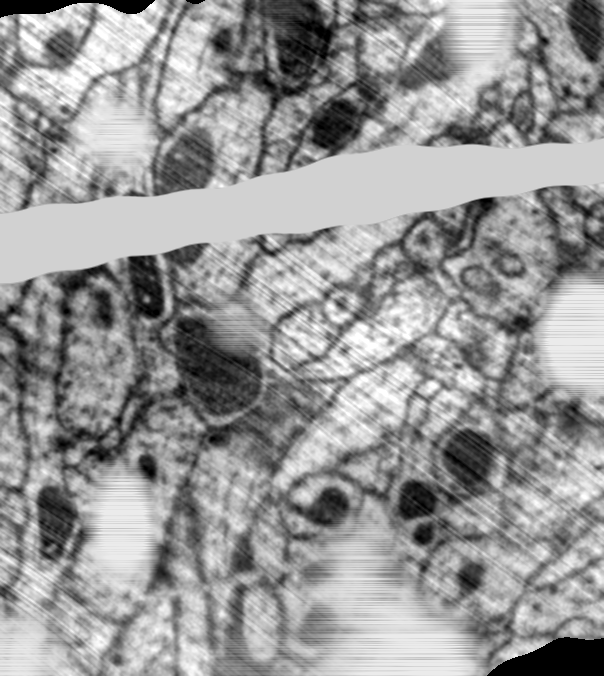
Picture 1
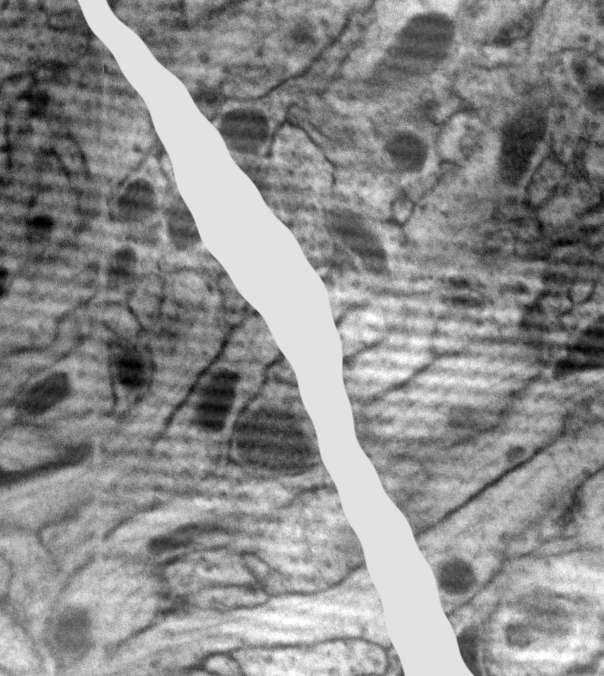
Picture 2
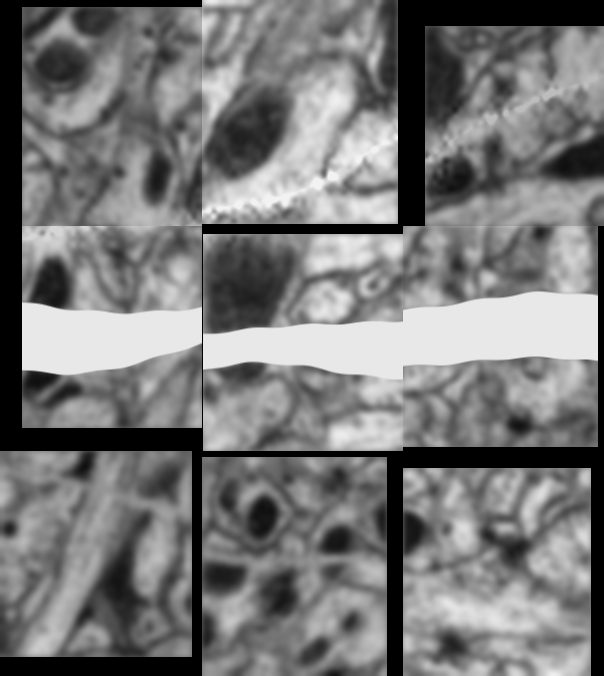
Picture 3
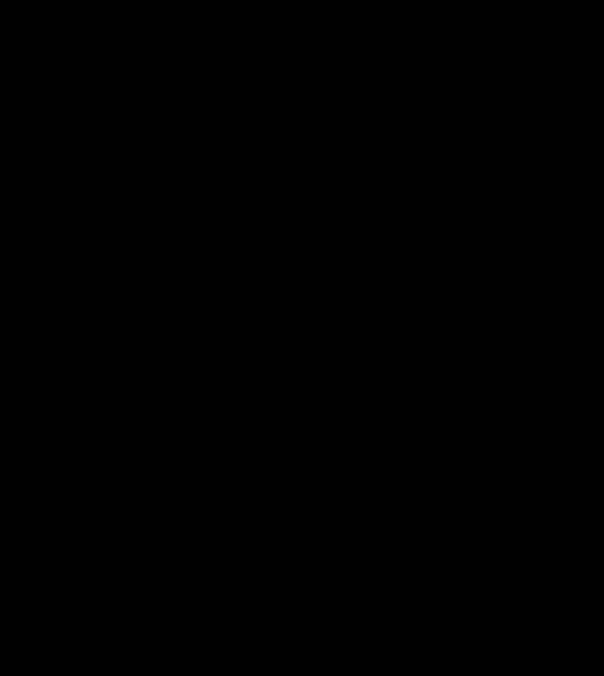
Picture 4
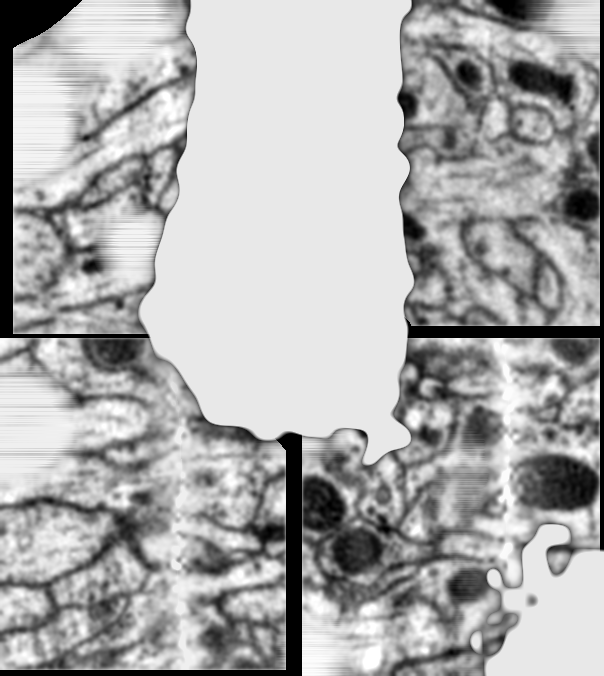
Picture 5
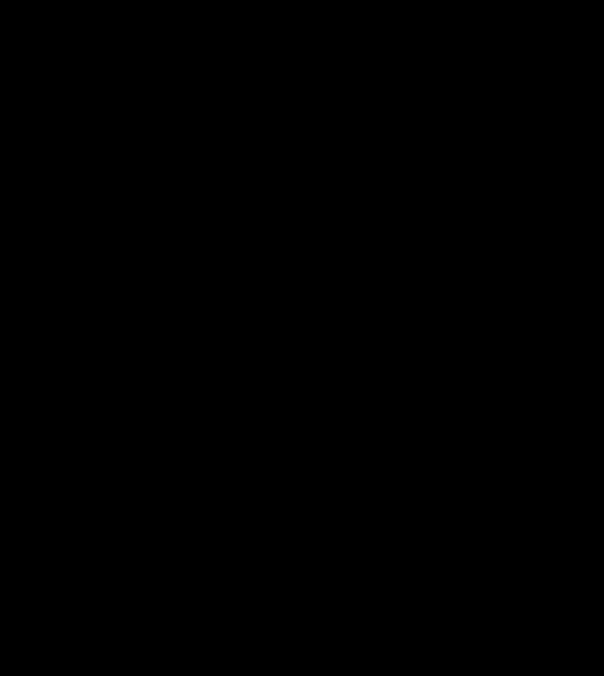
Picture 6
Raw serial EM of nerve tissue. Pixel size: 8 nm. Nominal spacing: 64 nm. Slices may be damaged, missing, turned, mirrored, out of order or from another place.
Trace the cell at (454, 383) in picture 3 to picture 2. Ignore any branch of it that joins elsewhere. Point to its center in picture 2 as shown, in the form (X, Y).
(376, 250)

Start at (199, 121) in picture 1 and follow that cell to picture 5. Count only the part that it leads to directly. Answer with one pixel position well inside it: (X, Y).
(41, 542)

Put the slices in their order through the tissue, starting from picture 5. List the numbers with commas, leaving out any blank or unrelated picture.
5, 2, 1, 3

